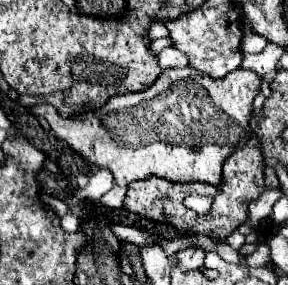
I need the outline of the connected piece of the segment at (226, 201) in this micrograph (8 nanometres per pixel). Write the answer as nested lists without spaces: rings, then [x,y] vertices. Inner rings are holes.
[[[252,137],[244,147],[236,149],[230,157],[230,161],[224,165],[222,173],[222,187],[216,189],[208,183],[168,183],[166,179],[160,177],[150,177],[150,179],[140,179],[128,185],[128,193],[124,199],[124,211],[136,213],[144,219],[158,221],[158,223],[168,223],[176,227],[178,231],[190,233],[190,235],[206,235],[216,243],[226,241],[230,233],[234,233],[246,219],[248,219],[248,205],[264,193],[264,161],[262,161],[262,147],[260,139]],[[188,195],[206,195],[212,197],[212,211],[206,215],[198,215],[192,209],[184,207],[184,199]]]

